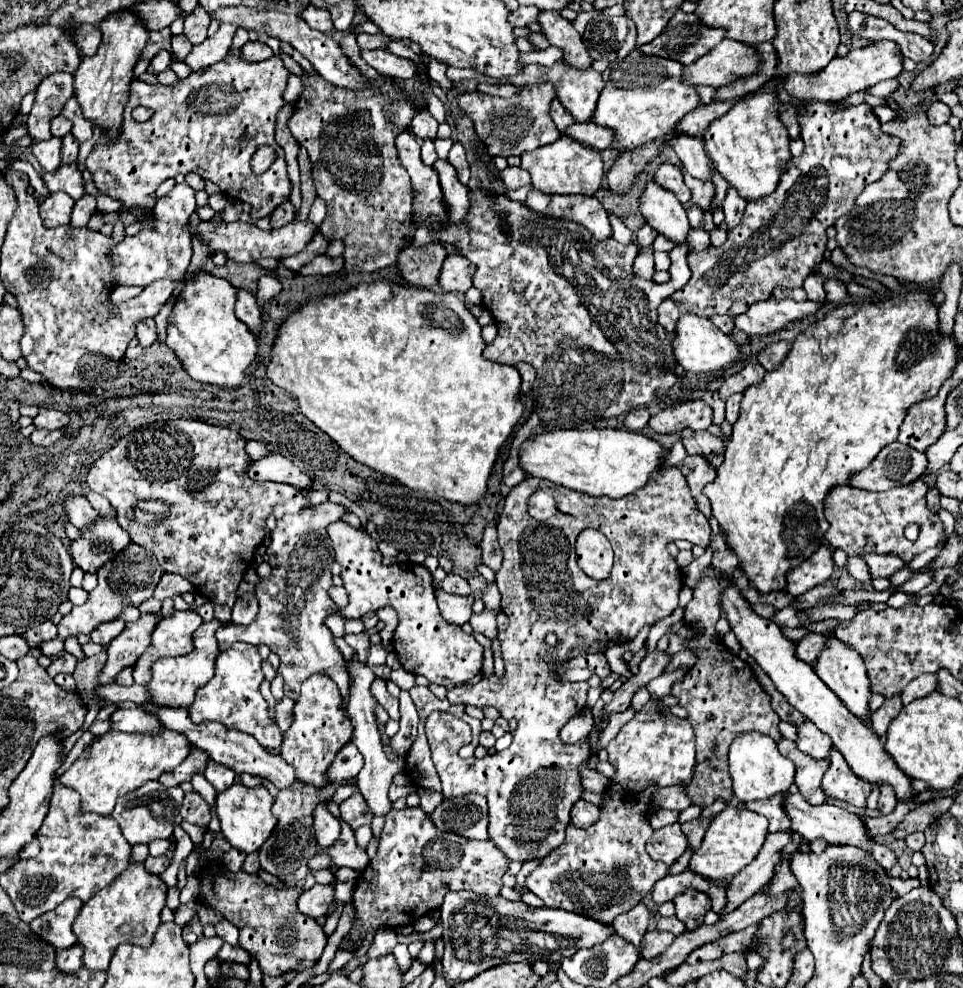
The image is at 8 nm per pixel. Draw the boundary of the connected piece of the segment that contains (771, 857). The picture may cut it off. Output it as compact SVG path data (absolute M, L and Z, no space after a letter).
M777 832L777 834L767 836L761 852L757 854L757 860L753 860L753 864L749 864L749 868L737 874L727 886L727 904L719 912L719 918L725 918L727 914L731 914L735 908L739 908L747 898L757 894L761 886L765 886L771 880L773 868L781 860L779 852L789 842L791 842L789 832Z

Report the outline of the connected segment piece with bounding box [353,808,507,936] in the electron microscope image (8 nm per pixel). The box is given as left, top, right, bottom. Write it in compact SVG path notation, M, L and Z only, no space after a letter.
M403 808L391 810L385 818L385 828L379 840L377 856L369 862L363 870L361 880L367 884L367 890L353 892L353 906L355 906L355 922L361 930L361 936L369 928L397 928L411 924L419 916L425 916L431 910L437 910L443 904L443 896L447 890L473 890L481 896L497 896L499 888L503 886L501 876L507 872L507 858L501 850L495 848L491 840L469 840L457 836L453 832L441 832L429 820L429 816L421 808Z

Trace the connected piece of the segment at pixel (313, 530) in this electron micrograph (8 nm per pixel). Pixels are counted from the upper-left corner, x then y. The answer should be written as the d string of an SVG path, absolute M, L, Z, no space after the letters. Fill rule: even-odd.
M327 500L277 520L277 528L271 532L271 544L267 548L273 570L271 576L261 580L255 588L255 596L259 600L259 612L255 620L249 626L225 624L215 634L219 650L231 648L231 644L239 640L254 646L264 644L277 652L281 658L279 672L285 678L285 696L293 700L299 698L299 688L311 674L323 672L339 686L345 698L343 706L347 706L349 674L341 652L333 644L333 634L325 626L325 618L337 610L337 604L329 596L329 588L333 586L331 564L335 562L335 556L333 546L329 544L327 526L341 520L345 512L345 506Z

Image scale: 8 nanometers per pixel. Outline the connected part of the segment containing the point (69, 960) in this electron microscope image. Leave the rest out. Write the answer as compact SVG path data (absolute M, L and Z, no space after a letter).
M73 944L69 950L57 952L55 964L61 972L75 972L81 968L81 956L83 956L83 948L79 948L79 944Z

